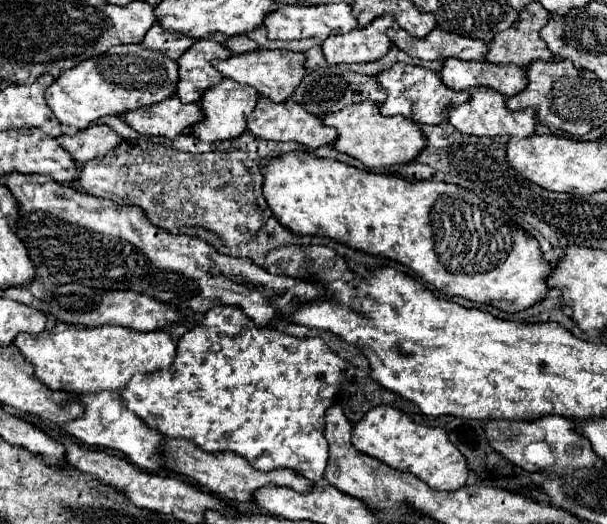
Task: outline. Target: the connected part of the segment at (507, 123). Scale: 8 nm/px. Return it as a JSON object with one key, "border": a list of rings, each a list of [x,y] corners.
{"border":[[[475,87],[471,91],[471,101],[451,107],[449,109],[449,123],[467,135],[477,135],[477,137],[501,137],[501,135],[511,135],[511,137],[531,137],[535,135],[537,129],[537,109],[523,109],[523,111],[509,111],[505,105],[505,97],[493,89],[487,87]]]}

